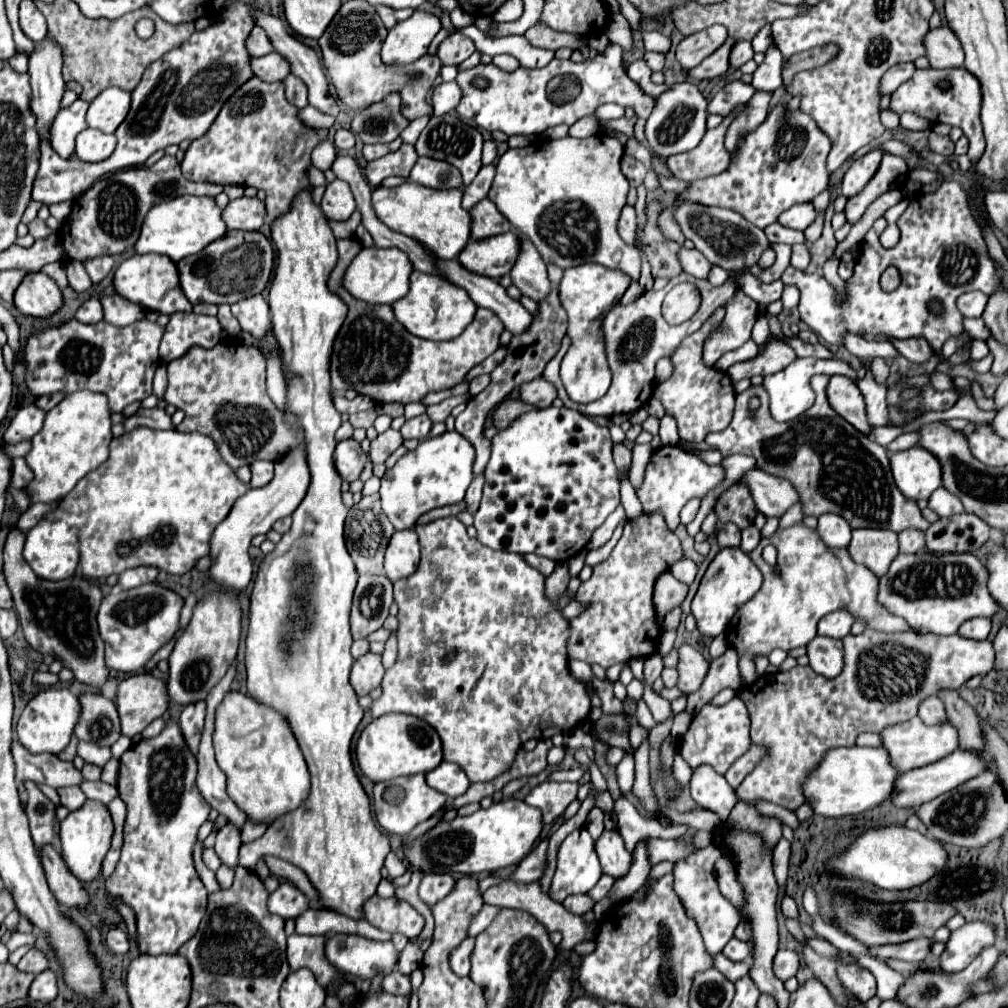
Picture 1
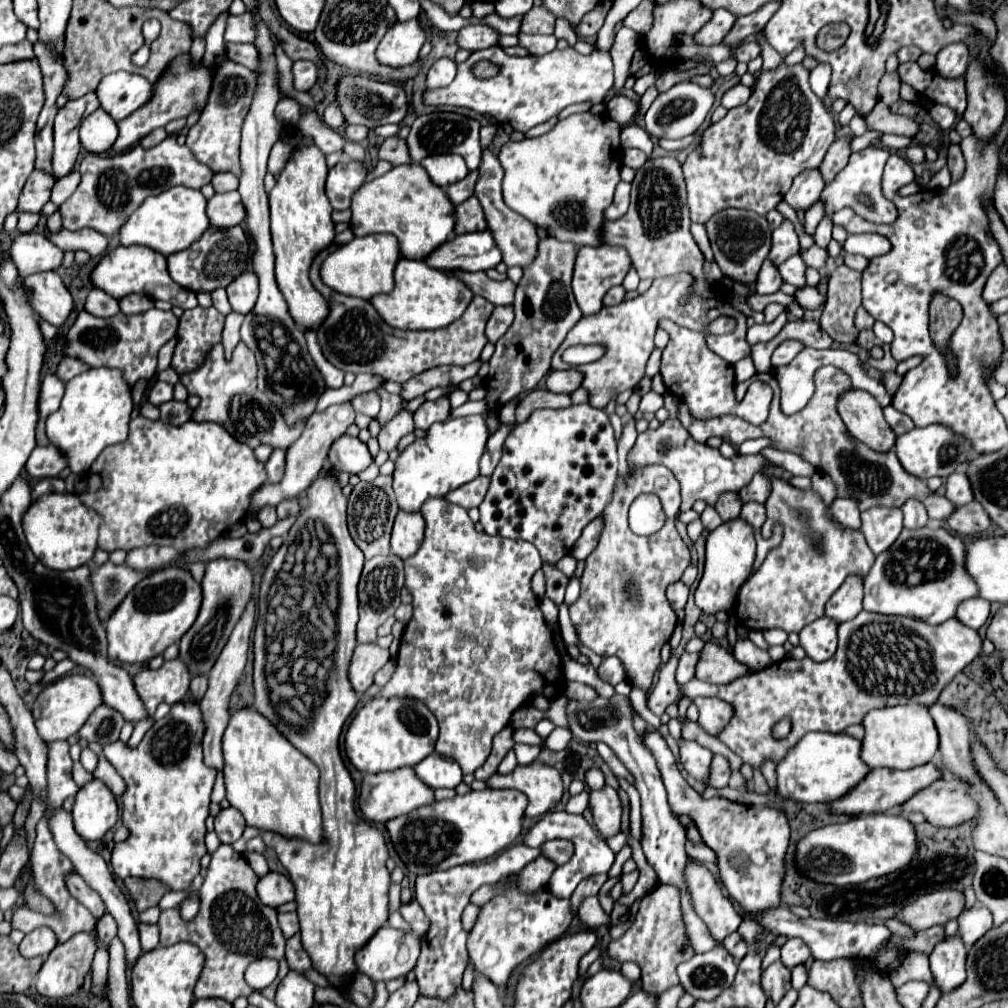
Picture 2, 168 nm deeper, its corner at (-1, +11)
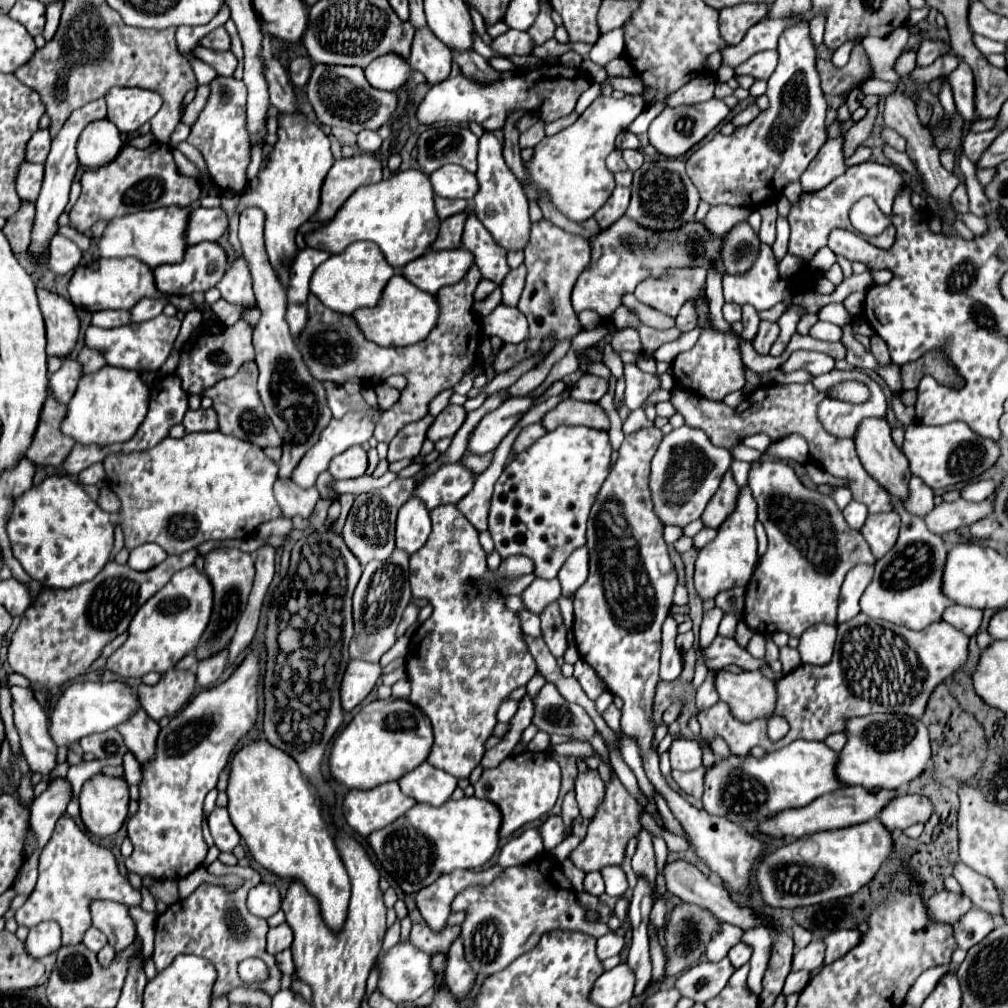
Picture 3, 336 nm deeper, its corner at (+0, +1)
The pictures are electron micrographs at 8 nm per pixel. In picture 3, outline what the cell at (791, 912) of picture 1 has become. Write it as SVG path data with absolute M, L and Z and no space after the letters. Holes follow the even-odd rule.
M795 925L793 929L791 929L791 933L793 933L793 941L795 941L795 949L803 949L805 945L809 945L811 943L811 939L813 939L813 935L809 935L809 931L805 931L803 927L799 927L799 925Z

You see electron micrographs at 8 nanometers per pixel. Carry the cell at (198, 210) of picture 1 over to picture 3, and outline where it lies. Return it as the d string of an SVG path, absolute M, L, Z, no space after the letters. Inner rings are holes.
M201 187L200 198L191 207L163 207L153 211L139 211L133 215L125 215L113 219L107 225L103 235L99 237L99 255L101 257L137 257L151 269L163 263L179 263L185 255L185 229L189 221L189 213L193 207L200 207L200 199L207 196L205 187Z

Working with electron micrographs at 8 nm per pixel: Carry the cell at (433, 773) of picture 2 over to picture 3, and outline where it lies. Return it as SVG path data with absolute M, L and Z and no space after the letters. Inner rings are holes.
M427 761L409 771L397 783L401 791L413 797L417 803L427 803L433 807L443 805L457 787L457 779L453 775L429 765Z

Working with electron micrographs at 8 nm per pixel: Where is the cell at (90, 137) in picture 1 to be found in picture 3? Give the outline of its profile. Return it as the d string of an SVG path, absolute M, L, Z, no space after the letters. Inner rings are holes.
M99 119L87 125L81 133L77 141L77 157L81 165L97 169L113 161L121 147L123 141L119 129L109 119Z

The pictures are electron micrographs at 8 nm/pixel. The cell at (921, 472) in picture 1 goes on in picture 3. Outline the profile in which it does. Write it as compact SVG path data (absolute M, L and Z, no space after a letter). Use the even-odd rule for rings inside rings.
M961 421L937 427L911 423L905 429L903 453L909 459L913 475L921 477L931 489L947 489L961 483L969 483L983 475L987 469L991 469L1001 455L1001 447L997 441L989 441L987 437L973 433L969 425Z

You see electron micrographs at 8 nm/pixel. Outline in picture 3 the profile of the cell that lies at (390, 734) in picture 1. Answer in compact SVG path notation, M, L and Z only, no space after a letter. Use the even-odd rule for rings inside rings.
M385 699L385 701L373 701L365 705L351 723L337 735L331 747L329 755L329 773L337 783L343 783L347 789L373 789L381 783L397 781L405 773L413 771L417 765L421 765L433 745L433 729L429 717L409 699Z

